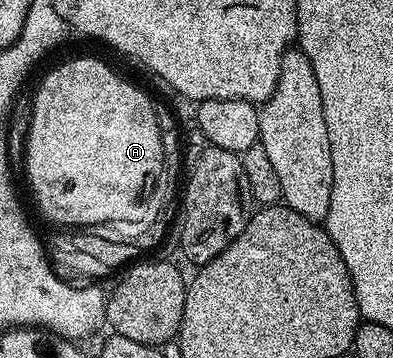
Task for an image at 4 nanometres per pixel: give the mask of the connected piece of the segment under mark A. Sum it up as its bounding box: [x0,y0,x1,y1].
[26,56,162,226]

